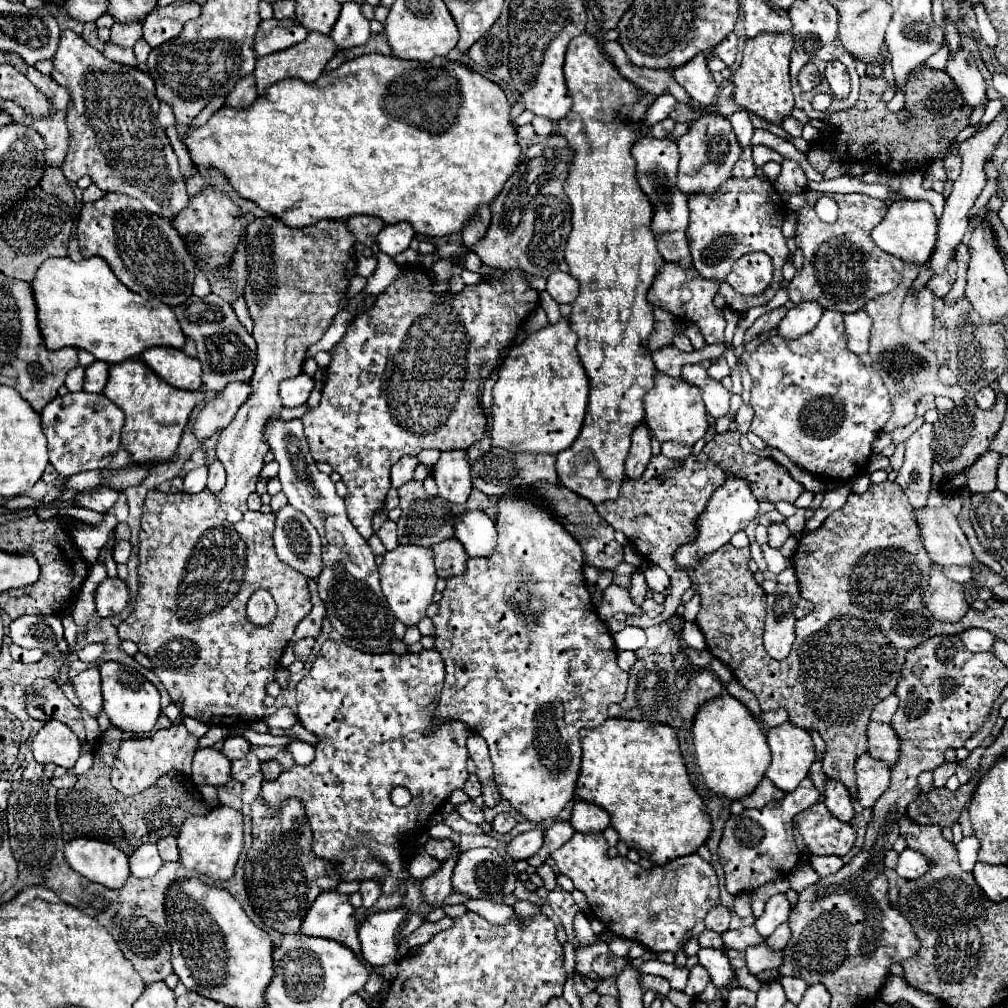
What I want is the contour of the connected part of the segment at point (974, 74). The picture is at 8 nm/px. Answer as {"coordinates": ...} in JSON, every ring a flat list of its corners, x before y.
{"coordinates":[[959,48,955,54,949,54,947,62,947,74,955,80,961,94,965,96,965,102,971,108,977,108,985,100,985,80,983,74,977,68,975,56,967,48]]}

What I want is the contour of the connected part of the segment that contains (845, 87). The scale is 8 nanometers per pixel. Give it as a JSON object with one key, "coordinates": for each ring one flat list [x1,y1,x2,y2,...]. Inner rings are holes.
{"coordinates":[[829,62,825,70,825,78,837,98,845,98,849,94,849,74,841,62]]}

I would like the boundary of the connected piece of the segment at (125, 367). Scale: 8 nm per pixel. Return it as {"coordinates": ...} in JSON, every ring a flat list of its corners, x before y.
{"coordinates":[[129,358,109,366,109,380,103,394,125,412,121,446,131,454,135,464,149,460,167,462,173,458,191,410,205,400,205,394,199,390,177,390,165,384,141,358]]}

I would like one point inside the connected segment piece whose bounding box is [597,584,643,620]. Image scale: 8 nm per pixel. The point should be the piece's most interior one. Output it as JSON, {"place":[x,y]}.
{"place":[616,598]}

